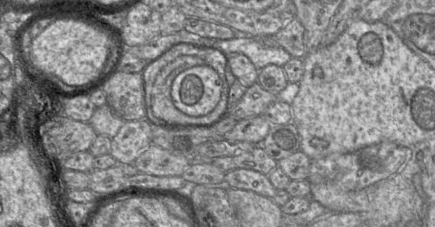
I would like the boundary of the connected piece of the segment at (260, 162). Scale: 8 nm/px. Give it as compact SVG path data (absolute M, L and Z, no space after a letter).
M261 144L256 145L251 151L239 155L213 158L212 163L224 172L246 168L266 176L278 166L278 162L267 154Z

